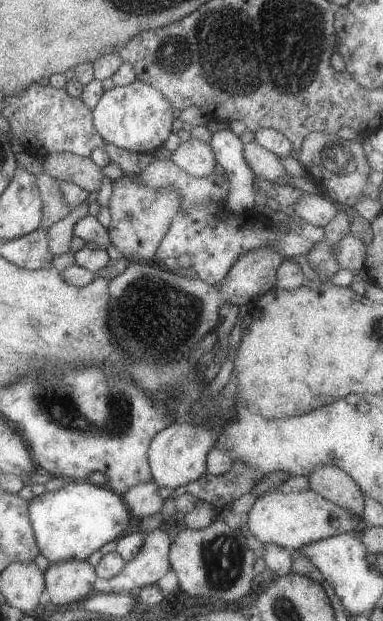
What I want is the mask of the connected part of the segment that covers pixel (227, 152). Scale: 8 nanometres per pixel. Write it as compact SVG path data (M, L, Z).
M229 128L211 134L208 143L216 162L223 167L227 177L227 197L224 210L229 215L239 215L243 211L255 210L253 199L253 179L255 175L243 157L243 147L239 137Z

